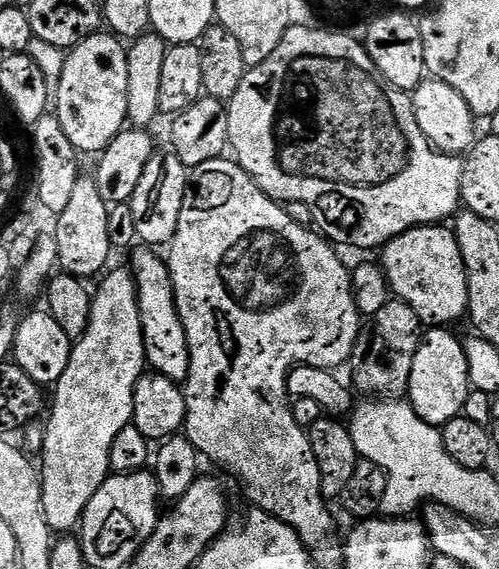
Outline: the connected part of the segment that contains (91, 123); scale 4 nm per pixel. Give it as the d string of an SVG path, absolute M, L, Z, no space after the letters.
M99 32L88 36L79 46L67 53L64 76L60 76L60 92L56 95L56 117L60 120L60 128L64 128L64 136L72 140L79 155L101 155L102 151L108 148L108 144L112 144L114 137L127 125L128 56L126 51L127 47L115 35Z

